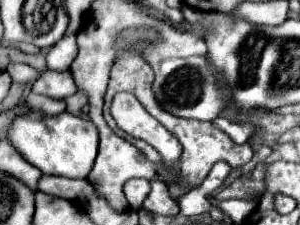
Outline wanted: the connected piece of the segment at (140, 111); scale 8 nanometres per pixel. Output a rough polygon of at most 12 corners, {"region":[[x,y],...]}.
{"region":[[117,93],[119,129],[153,145],[165,163],[182,147],[131,93]]}

